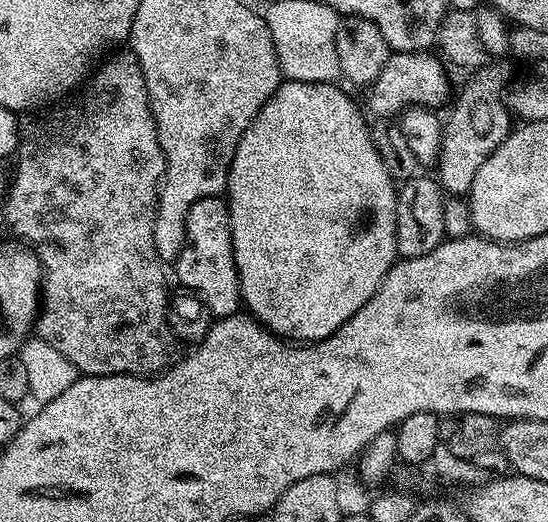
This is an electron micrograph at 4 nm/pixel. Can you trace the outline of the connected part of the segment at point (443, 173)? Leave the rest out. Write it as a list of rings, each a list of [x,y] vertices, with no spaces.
[[[488,65],[472,75],[475,76],[464,85],[451,116],[446,116],[443,125],[437,182],[451,197],[463,197],[470,192],[473,177],[477,177],[477,169],[481,169],[485,157],[489,157],[489,153],[493,153],[493,149],[497,149],[497,145],[501,145],[513,130],[513,116],[505,102],[506,73],[499,65]]]

